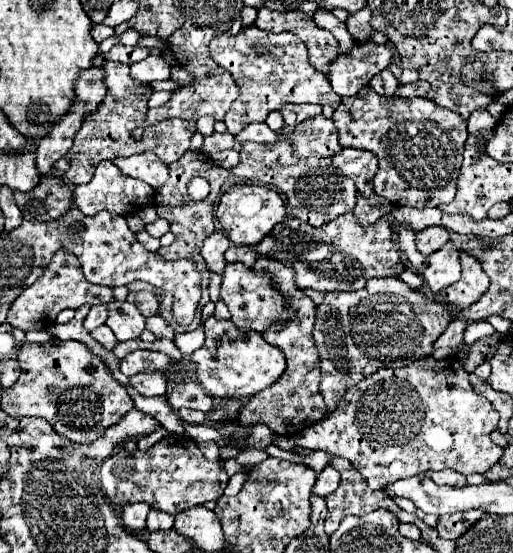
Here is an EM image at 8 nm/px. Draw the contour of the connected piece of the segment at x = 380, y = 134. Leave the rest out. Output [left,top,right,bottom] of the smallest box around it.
[332,88,468,208]

